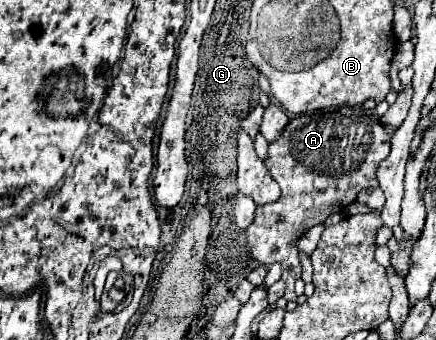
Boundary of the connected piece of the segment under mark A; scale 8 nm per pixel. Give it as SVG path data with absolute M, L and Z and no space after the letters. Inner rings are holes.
M341 107L337 111L329 113L313 113L313 115L299 115L289 121L285 127L285 133L269 145L269 159L265 161L271 177L281 187L281 197L273 205L259 205L253 225L249 225L247 239L251 247L251 255L259 263L281 263L283 265L283 281L287 283L285 299L297 301L295 295L295 281L301 277L301 263L297 257L297 247L293 241L297 241L305 231L309 231L313 225L325 223L325 219L331 213L337 213L351 205L357 199L359 191L373 191L379 187L375 171L377 165L389 155L389 139L391 131L379 123L377 115L373 111L363 111L363 107Z

